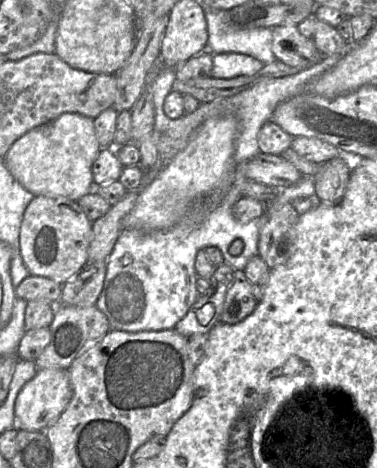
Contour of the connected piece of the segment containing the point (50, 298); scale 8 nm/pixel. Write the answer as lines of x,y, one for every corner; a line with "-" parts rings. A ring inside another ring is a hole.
28,275
16,288
16,296
26,301
46,301
57,304
62,293
62,285
50,278

